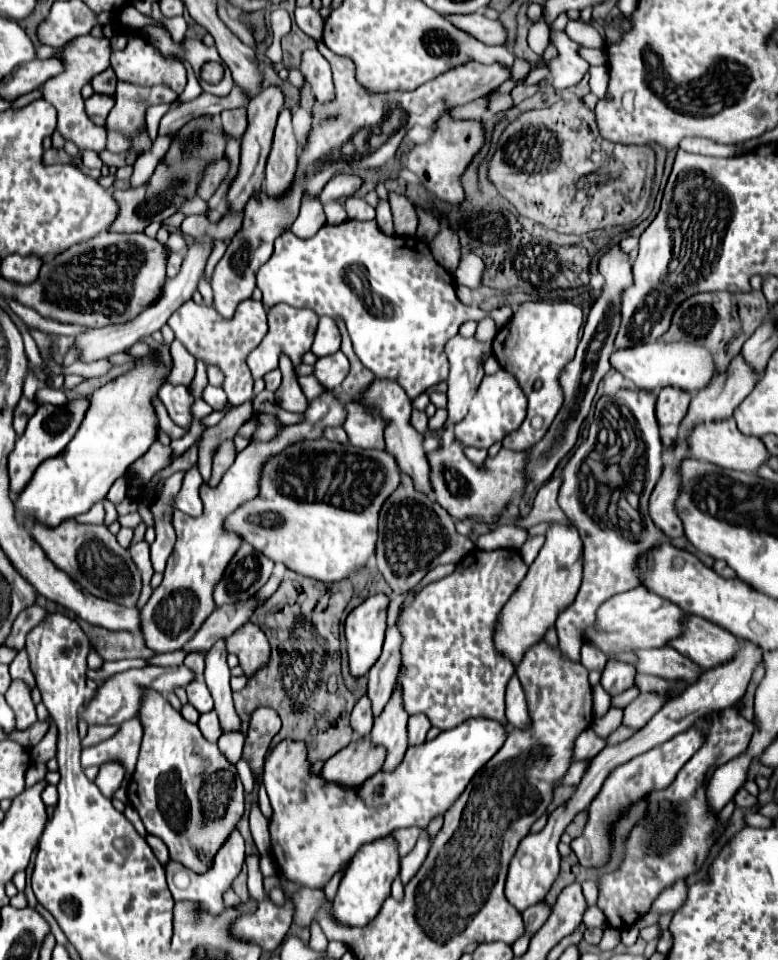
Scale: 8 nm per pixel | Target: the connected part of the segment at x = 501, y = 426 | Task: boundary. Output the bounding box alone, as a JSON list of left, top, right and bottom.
[455,371,527,449]

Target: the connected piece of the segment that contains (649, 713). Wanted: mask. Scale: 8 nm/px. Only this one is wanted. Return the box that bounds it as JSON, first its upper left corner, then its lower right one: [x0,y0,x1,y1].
[623,693,669,729]

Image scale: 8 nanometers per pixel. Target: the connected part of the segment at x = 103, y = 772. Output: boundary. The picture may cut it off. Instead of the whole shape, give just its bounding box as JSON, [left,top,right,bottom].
[95,763,123,799]

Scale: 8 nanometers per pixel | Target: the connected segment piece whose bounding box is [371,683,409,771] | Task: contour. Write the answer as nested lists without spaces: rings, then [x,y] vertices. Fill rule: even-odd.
[[[395,683],[393,695],[381,715],[375,719],[373,731],[371,731],[371,741],[387,747],[389,755],[385,759],[383,771],[393,771],[397,763],[401,763],[409,743],[407,743],[407,711],[403,709],[401,701],[401,685]]]

